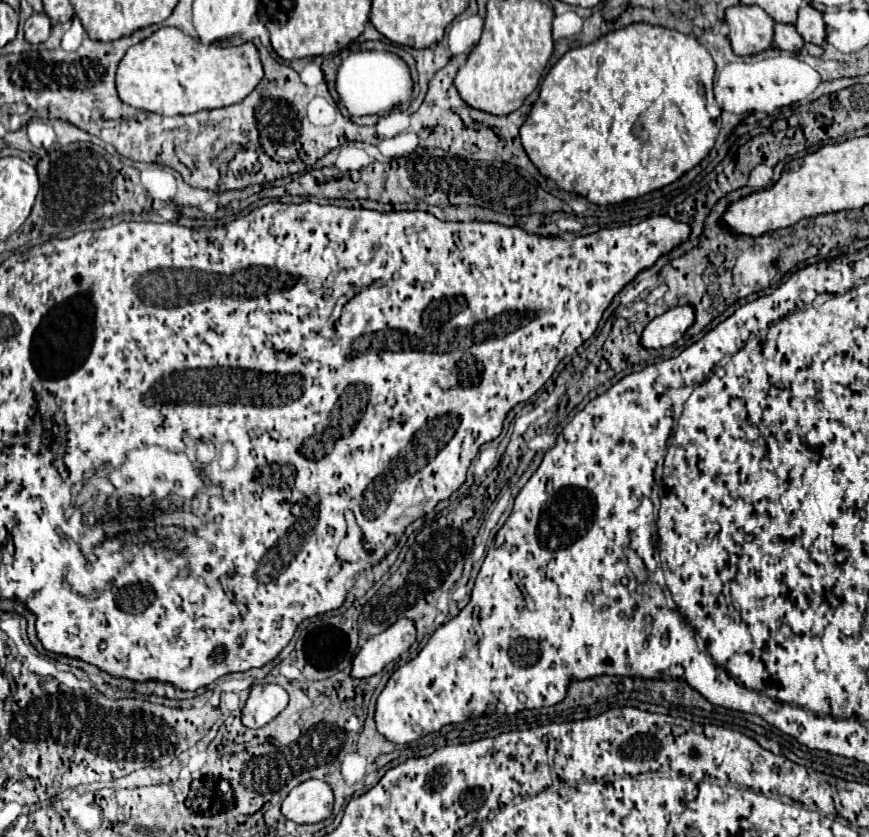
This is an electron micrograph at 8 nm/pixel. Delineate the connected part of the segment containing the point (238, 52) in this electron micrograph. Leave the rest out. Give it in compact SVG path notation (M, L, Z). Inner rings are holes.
M162 27L152 33L148 39L140 41L138 45L130 47L124 59L118 65L116 73L116 89L124 103L152 111L158 115L190 115L204 109L218 109L240 103L260 81L262 81L262 63L258 57L258 49L254 43L218 47L218 45L204 45L190 35L184 35L176 27Z

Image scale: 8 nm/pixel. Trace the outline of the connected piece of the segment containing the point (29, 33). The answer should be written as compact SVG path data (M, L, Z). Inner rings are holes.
M34 13L32 17L26 19L24 35L26 35L26 41L32 45L44 43L50 37L50 19L44 13Z

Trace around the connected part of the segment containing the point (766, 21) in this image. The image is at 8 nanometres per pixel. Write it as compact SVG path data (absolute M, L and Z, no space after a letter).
M736 5L726 9L730 43L736 55L756 55L772 47L774 19L756 5Z

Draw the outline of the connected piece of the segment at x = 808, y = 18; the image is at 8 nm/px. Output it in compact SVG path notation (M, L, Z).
M804 3L798 11L798 19L794 23L796 31L802 35L802 39L806 43L814 43L814 45L824 45L826 39L826 27L824 27L824 19L822 13L816 11L810 3Z

